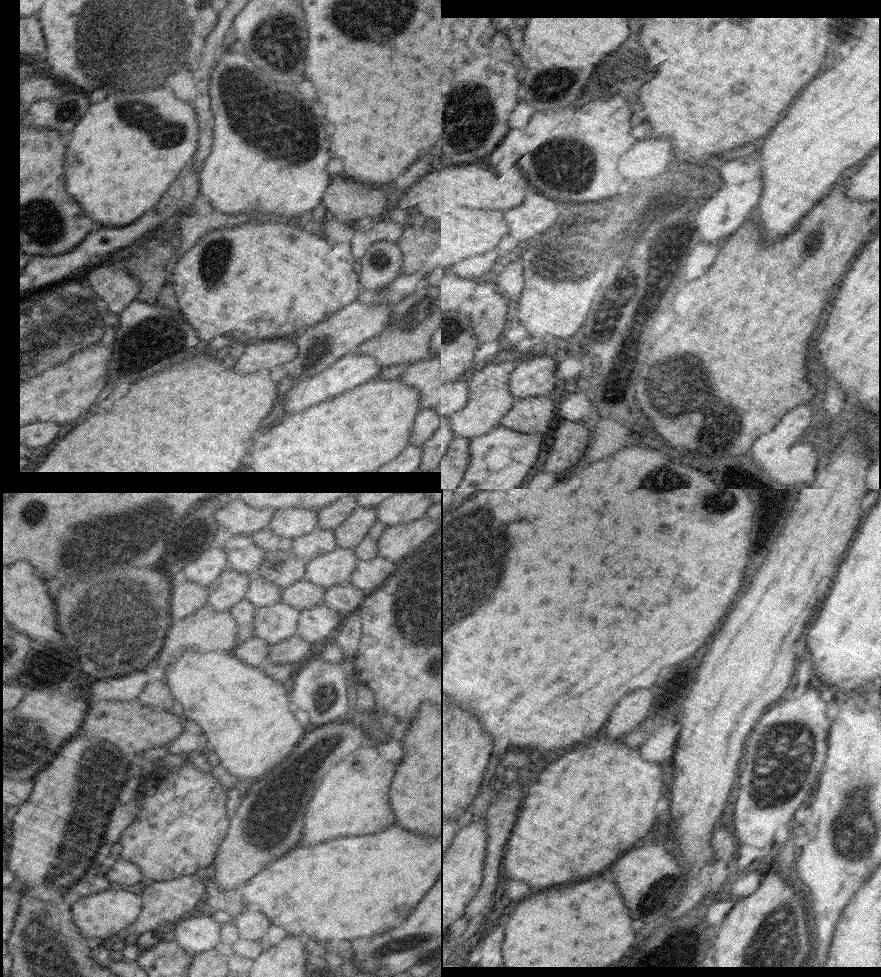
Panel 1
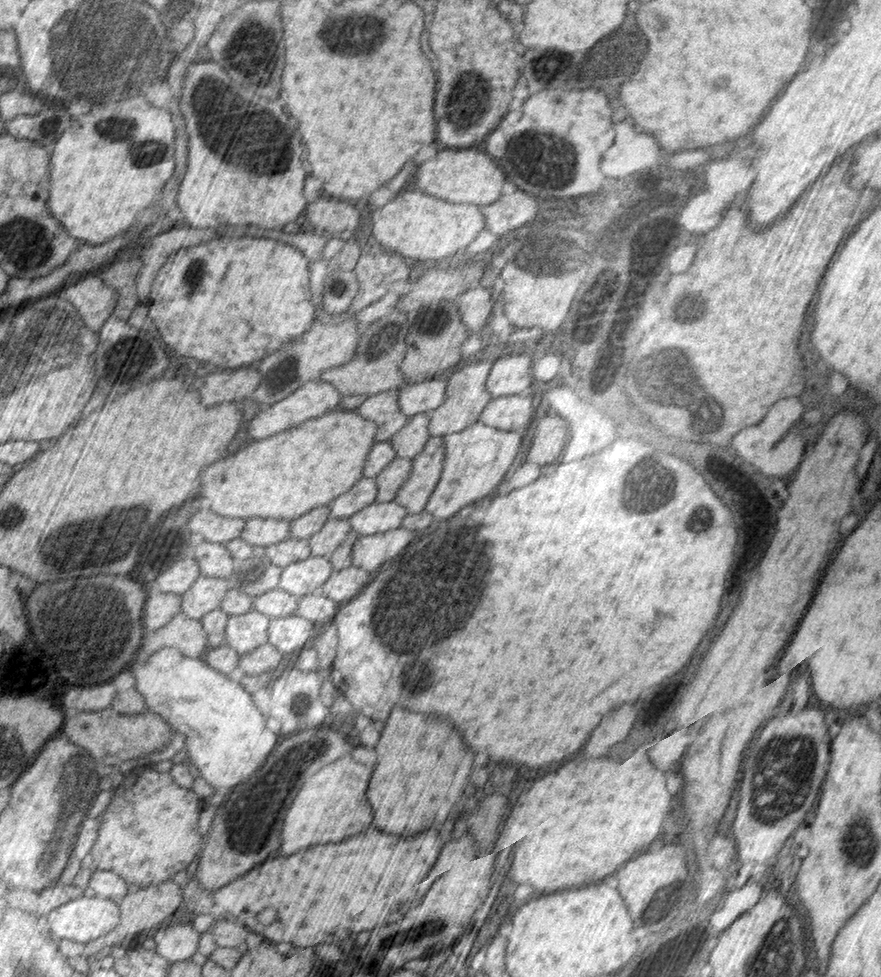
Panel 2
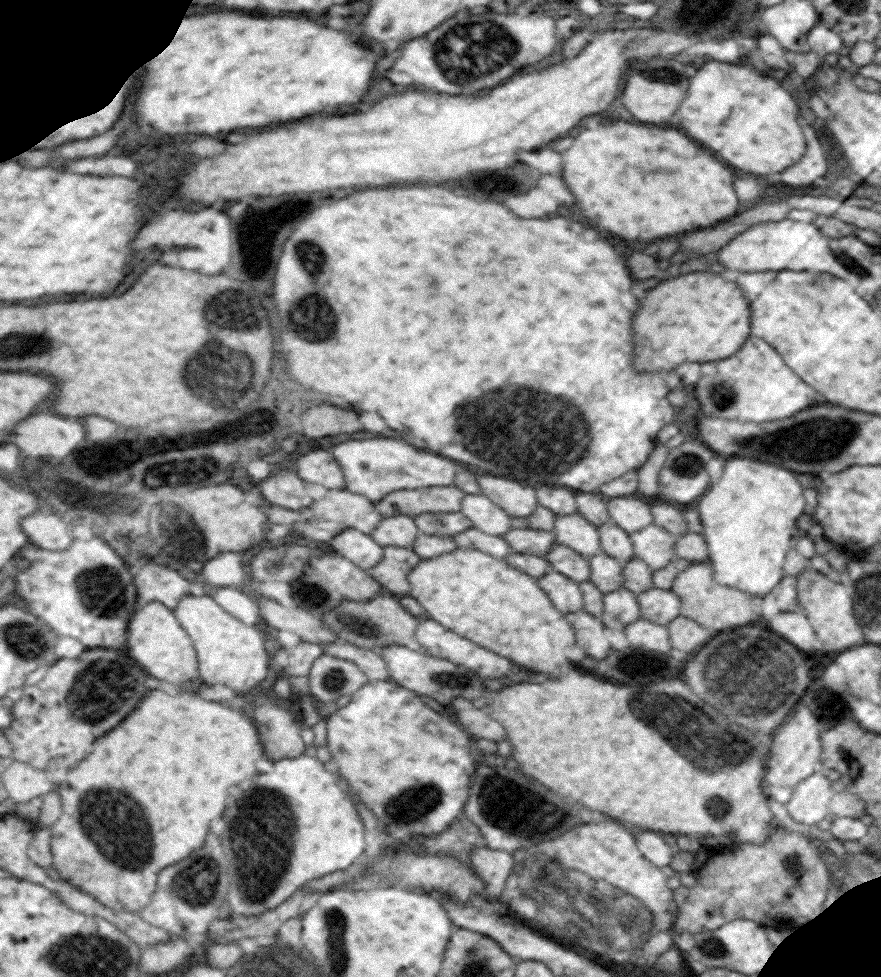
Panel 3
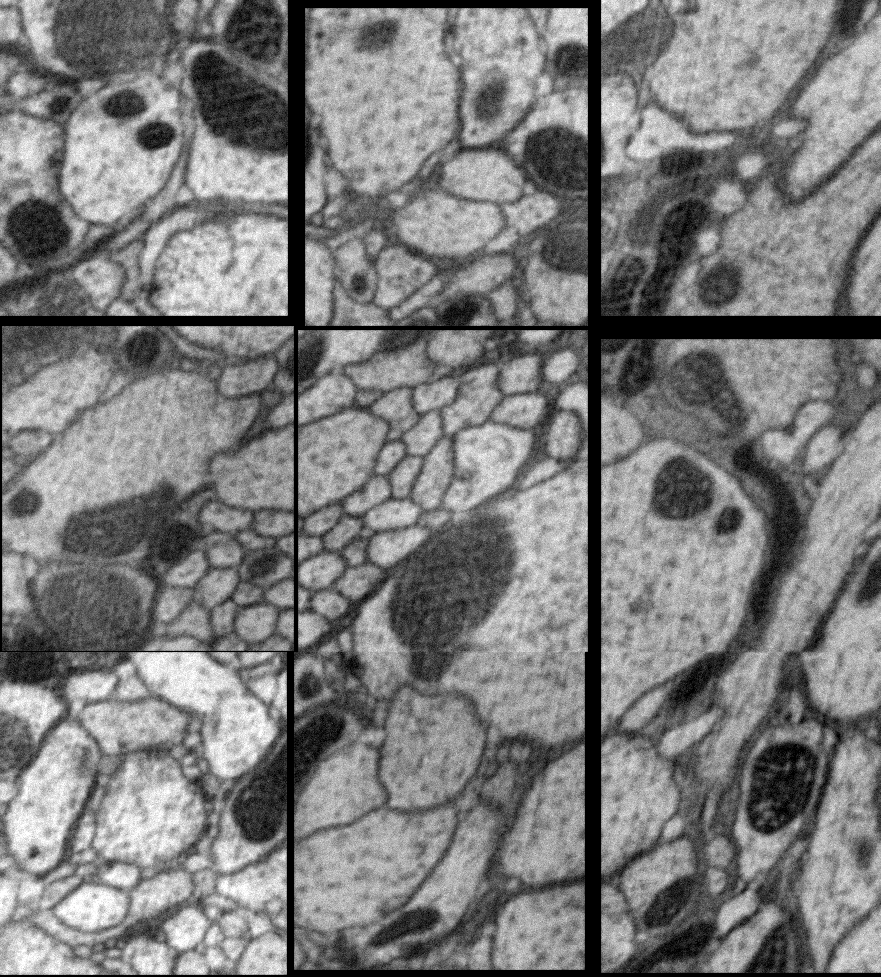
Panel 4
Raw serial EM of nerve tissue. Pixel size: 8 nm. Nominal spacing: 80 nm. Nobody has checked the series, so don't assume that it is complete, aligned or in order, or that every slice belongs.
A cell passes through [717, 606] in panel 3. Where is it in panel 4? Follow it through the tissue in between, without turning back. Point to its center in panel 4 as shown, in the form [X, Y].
[195, 621]

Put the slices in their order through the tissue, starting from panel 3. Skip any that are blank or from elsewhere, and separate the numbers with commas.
3, 1, 2, 4

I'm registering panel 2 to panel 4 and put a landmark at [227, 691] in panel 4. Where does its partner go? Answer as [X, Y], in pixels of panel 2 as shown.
[222, 700]

